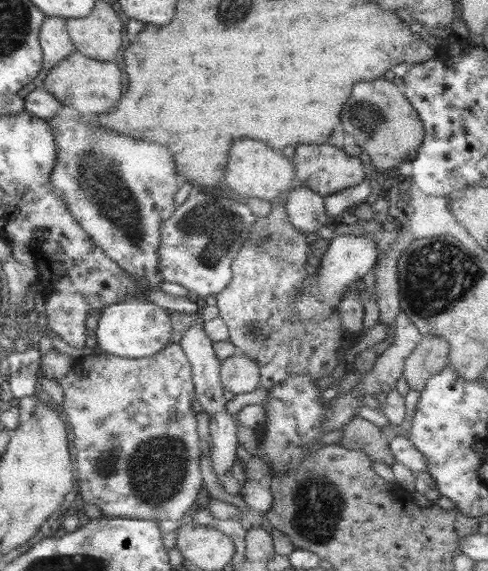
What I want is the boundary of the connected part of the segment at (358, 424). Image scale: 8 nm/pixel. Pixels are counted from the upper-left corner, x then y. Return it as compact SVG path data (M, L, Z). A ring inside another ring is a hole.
M357 415L347 426L342 428L340 443L347 448L365 451L375 462L395 466L398 463L391 450L391 439L371 421Z

